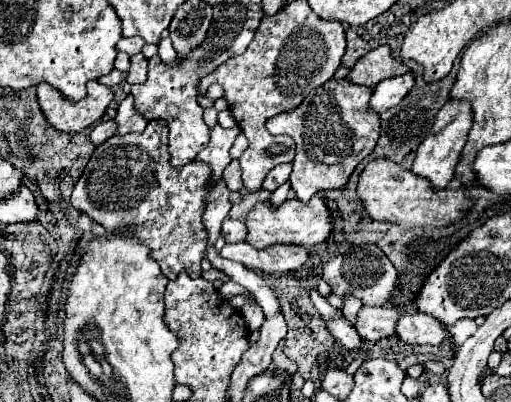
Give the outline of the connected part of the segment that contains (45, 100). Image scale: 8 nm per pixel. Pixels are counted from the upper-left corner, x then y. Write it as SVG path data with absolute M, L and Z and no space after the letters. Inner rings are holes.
M98 80L88 82L88 94L80 102L70 102L62 92L42 82L36 86L40 108L46 120L60 132L82 132L100 120L112 102L112 90Z

